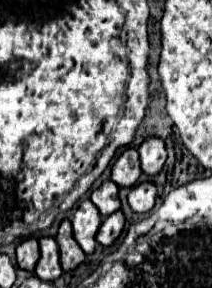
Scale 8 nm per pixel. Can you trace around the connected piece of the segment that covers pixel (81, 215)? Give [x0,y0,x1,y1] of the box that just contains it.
[72,199,102,255]

